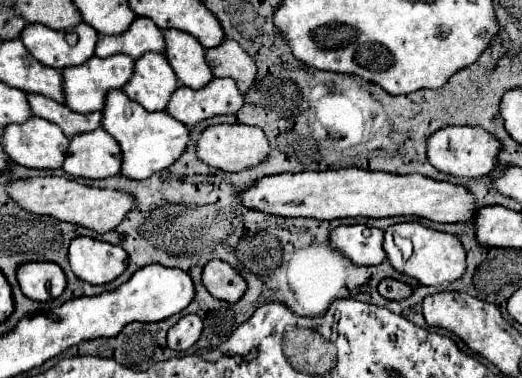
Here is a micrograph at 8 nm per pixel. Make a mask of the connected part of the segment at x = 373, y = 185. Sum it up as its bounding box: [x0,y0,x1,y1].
[239,169,477,223]

